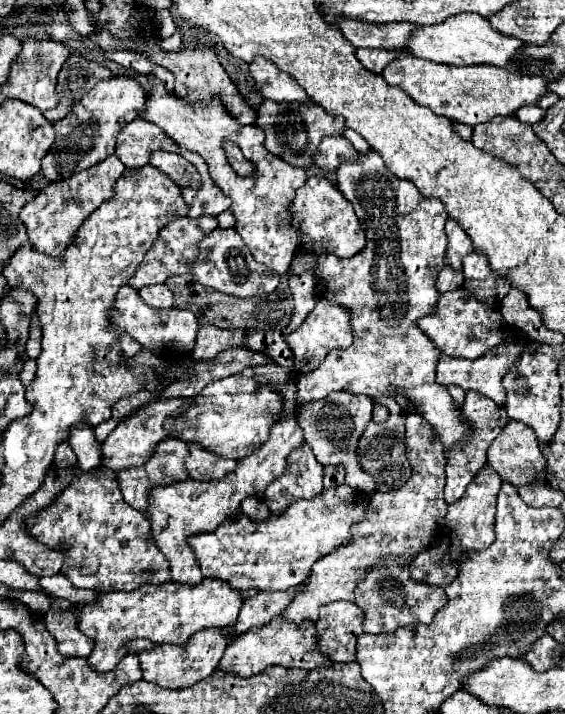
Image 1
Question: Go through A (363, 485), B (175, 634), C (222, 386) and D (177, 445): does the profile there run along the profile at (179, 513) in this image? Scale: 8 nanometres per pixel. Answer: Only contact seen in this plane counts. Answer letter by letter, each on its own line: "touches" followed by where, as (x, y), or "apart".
A: touches (300, 426)
B: touches (187, 584)
C: touches (265, 442)
D: touches (161, 486)

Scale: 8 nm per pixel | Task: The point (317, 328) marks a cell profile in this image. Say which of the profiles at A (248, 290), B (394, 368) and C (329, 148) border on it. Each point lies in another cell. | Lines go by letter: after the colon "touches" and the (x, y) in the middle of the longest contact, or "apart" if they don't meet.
A: apart
B: touches (335, 348)
C: apart

